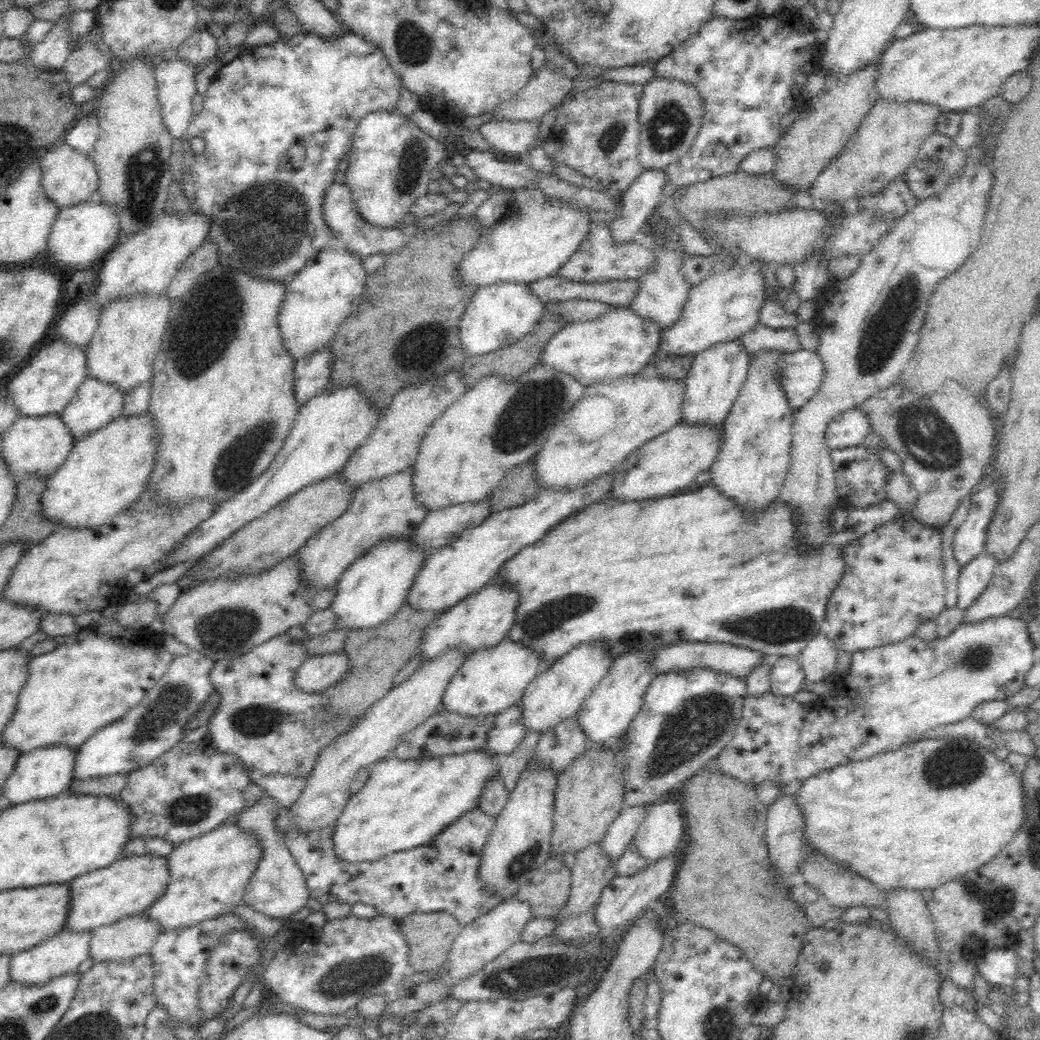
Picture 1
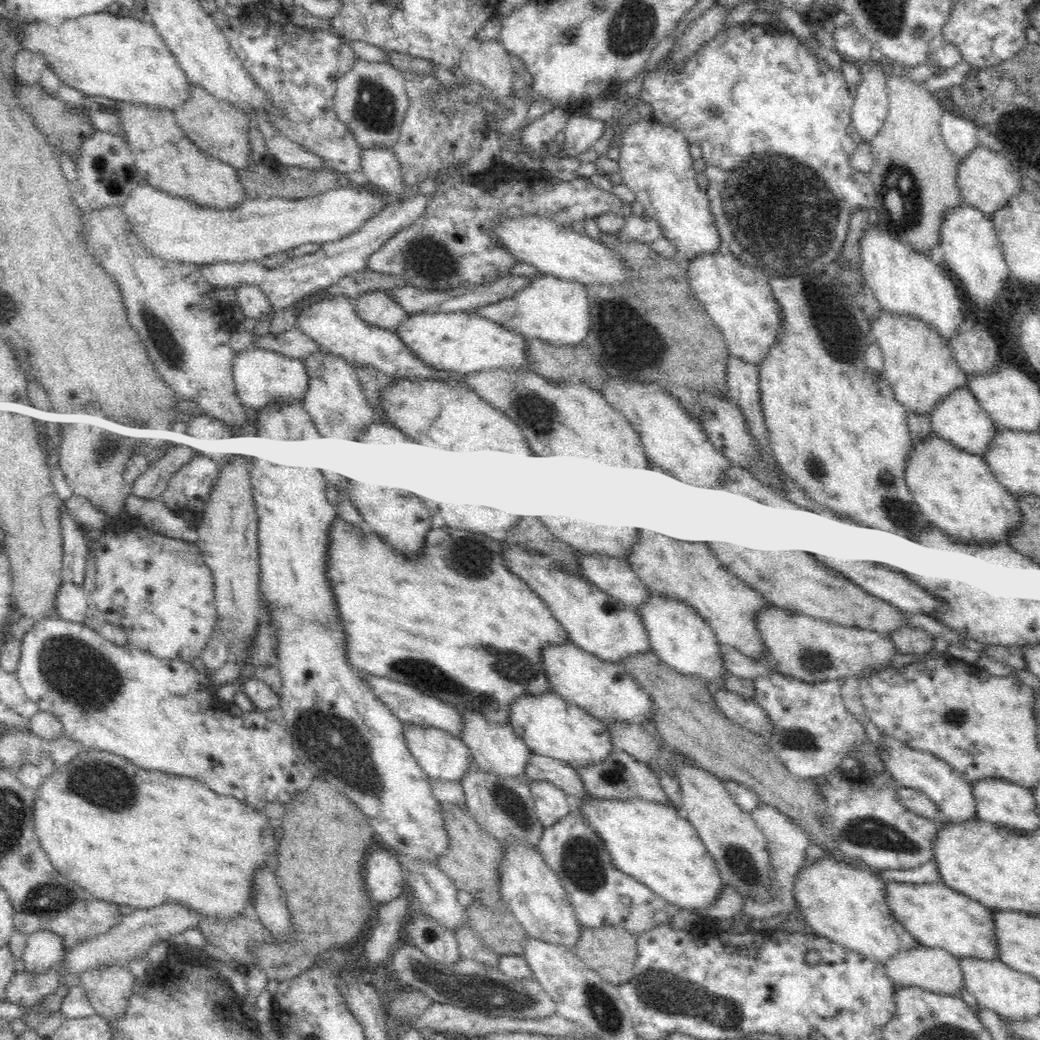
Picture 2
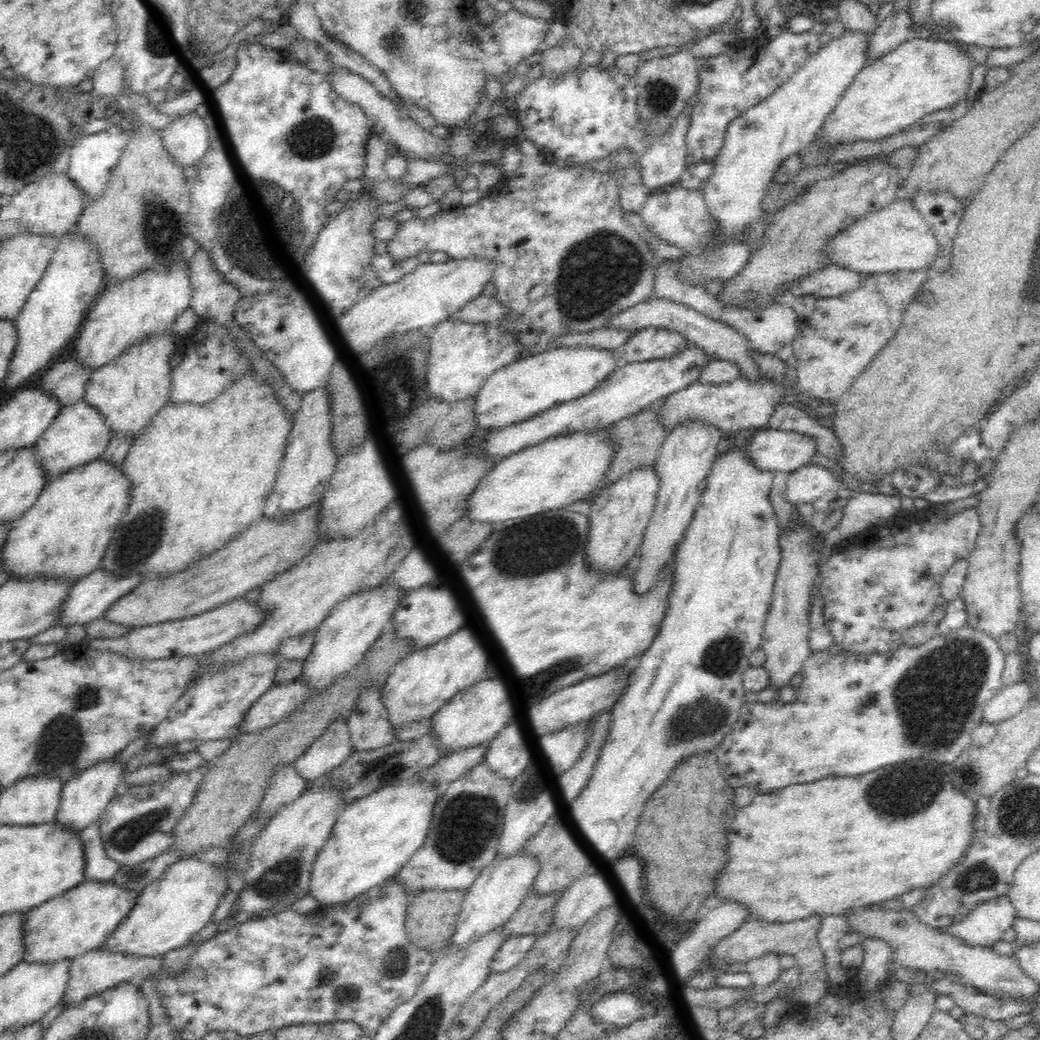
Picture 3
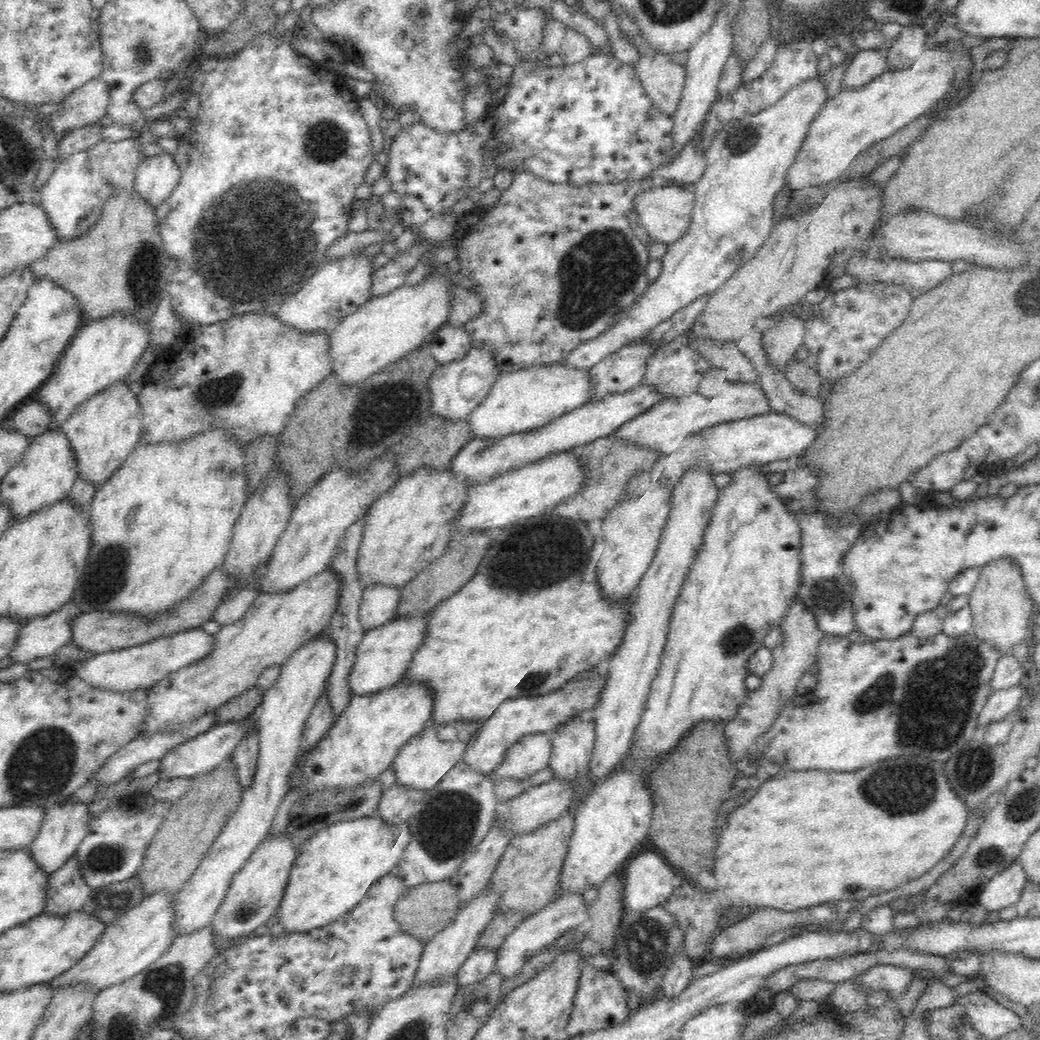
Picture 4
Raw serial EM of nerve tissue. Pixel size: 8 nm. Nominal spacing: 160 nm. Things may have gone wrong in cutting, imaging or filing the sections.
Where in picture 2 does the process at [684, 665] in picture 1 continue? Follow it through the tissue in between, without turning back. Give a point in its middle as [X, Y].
[408, 705]

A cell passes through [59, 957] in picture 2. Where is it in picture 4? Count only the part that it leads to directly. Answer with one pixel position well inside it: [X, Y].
[1004, 891]

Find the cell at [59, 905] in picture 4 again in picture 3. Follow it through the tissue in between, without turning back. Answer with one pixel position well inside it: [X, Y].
[100, 867]

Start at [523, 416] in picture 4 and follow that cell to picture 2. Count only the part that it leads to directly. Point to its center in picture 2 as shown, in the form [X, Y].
[461, 342]

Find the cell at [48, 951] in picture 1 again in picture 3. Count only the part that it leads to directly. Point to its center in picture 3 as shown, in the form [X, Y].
[31, 989]

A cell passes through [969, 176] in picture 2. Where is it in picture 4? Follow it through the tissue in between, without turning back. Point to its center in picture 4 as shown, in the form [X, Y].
[23, 234]

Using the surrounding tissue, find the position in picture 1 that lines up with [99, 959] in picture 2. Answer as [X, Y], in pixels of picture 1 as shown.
[938, 946]

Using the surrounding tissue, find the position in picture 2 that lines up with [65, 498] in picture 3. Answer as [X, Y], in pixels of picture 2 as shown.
[984, 496]

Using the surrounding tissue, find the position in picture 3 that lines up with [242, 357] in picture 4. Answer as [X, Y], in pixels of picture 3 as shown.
[270, 335]

